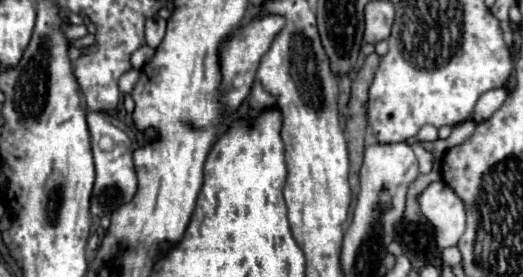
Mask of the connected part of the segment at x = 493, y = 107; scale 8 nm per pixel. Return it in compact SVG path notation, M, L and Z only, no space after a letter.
M496 88L496 90L482 94L476 108L474 108L474 120L476 122L488 120L502 106L504 100L506 100L506 88Z

